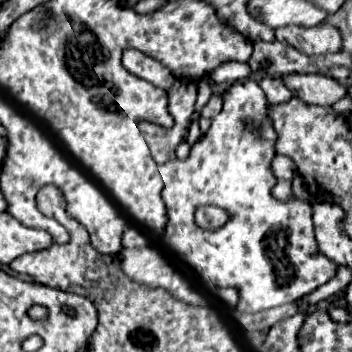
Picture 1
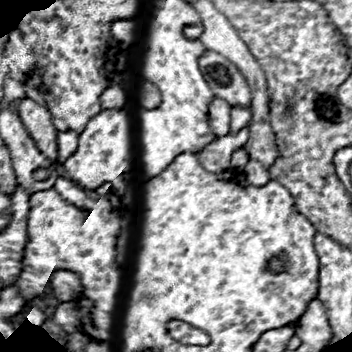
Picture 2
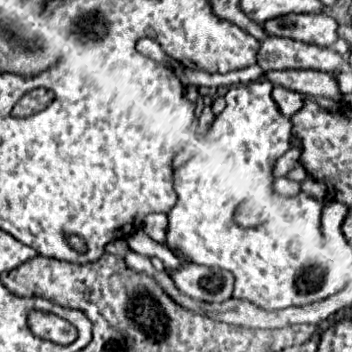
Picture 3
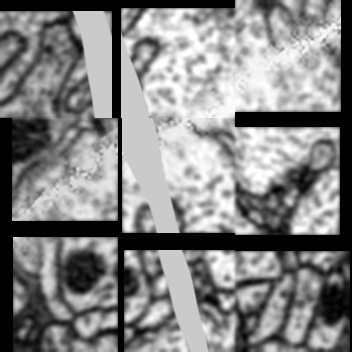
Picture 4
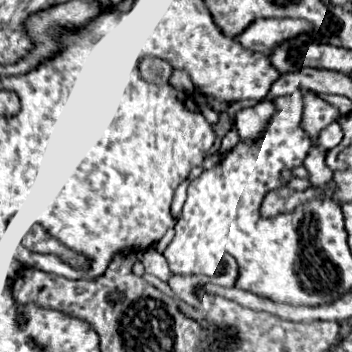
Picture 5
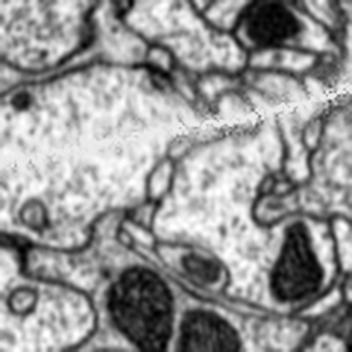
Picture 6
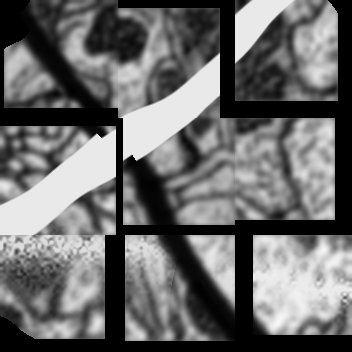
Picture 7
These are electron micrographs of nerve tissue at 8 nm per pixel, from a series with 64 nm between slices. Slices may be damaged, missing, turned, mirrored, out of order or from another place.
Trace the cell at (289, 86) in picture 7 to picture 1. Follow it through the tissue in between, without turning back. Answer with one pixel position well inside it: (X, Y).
(191, 351)

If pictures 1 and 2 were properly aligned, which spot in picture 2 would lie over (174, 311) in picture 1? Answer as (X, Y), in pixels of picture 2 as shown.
(284, 96)

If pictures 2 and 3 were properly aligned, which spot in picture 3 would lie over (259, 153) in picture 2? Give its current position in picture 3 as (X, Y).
(134, 262)

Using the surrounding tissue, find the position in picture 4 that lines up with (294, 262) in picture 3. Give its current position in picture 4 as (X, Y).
(103, 263)

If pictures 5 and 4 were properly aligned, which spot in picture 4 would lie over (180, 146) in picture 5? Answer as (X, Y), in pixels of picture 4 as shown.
(251, 159)

